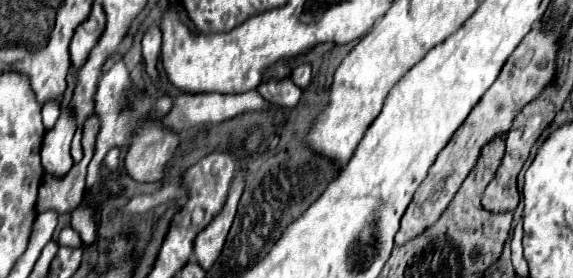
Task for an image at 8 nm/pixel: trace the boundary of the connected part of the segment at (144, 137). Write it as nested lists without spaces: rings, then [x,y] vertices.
[[[158,120],[148,122],[134,140],[126,154],[126,170],[138,182],[156,182],[178,146],[178,134],[164,130]]]

